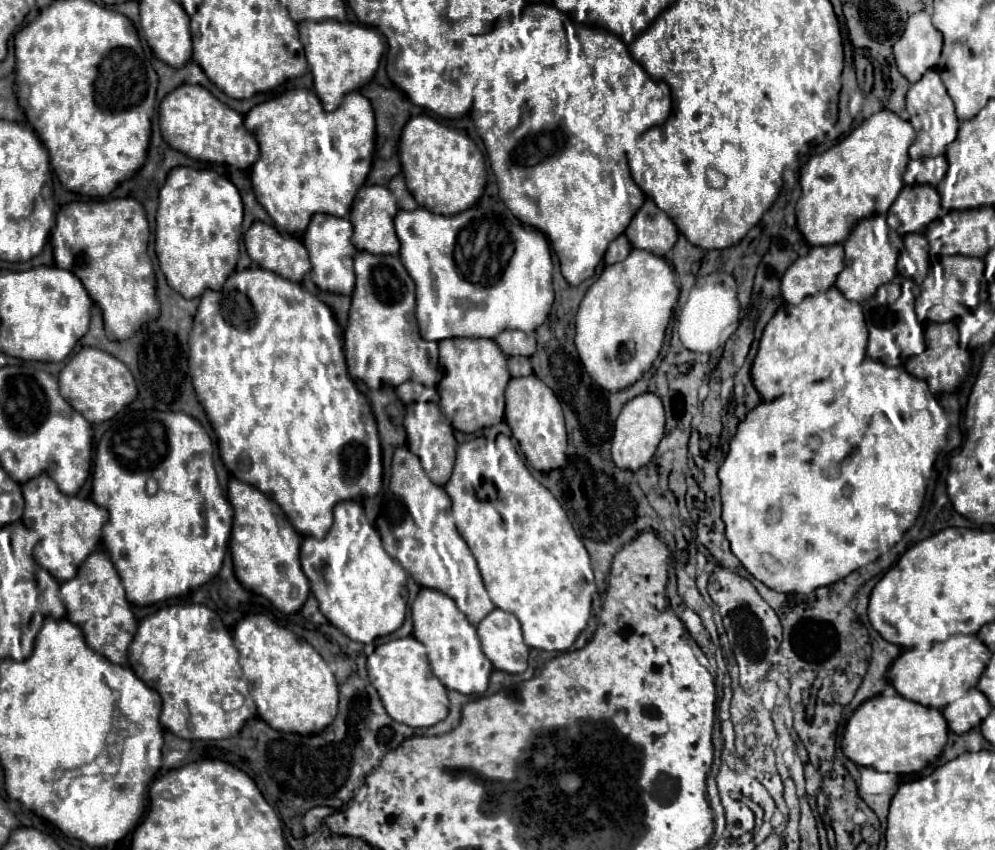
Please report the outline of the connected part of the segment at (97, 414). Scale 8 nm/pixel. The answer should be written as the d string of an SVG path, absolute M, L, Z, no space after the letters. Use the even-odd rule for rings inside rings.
M82 348L74 358L70 358L70 362L62 368L58 376L58 384L64 400L68 400L72 408L80 412L90 424L100 424L104 420L114 418L138 394L134 376L128 366L98 348Z

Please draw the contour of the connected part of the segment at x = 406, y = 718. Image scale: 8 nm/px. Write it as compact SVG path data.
M414 636L376 646L376 650L368 656L368 676L372 686L378 690L386 712L400 724L422 728L434 726L448 716L448 692L430 670L424 644Z

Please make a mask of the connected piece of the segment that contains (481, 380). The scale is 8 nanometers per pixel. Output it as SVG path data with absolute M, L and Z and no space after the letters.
M448 338L440 340L440 364L444 378L438 382L440 408L450 424L462 432L476 432L504 420L504 390L510 380L508 358L494 340Z

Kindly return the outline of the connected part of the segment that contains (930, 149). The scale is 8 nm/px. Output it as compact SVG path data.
M928 70L916 84L910 86L910 90L906 94L906 110L910 114L910 124L916 130L916 140L910 146L910 158L918 160L918 158L944 154L946 146L956 138L960 122L954 112L954 102L948 96L936 70Z

